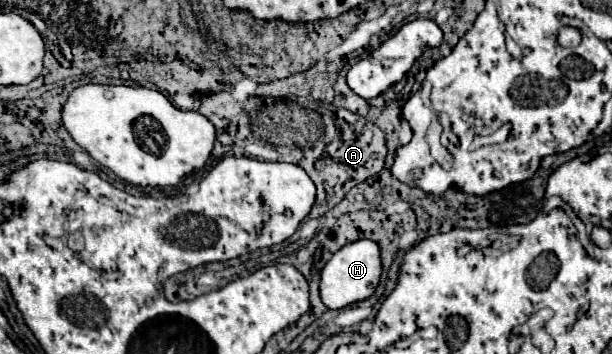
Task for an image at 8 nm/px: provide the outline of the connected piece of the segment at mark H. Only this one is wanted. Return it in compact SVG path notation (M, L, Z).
M360 239L350 245L344 245L340 251L332 255L332 259L322 269L320 281L320 295L328 309L342 309L356 301L368 299L374 295L382 275L382 261L380 261L380 247L372 239Z

